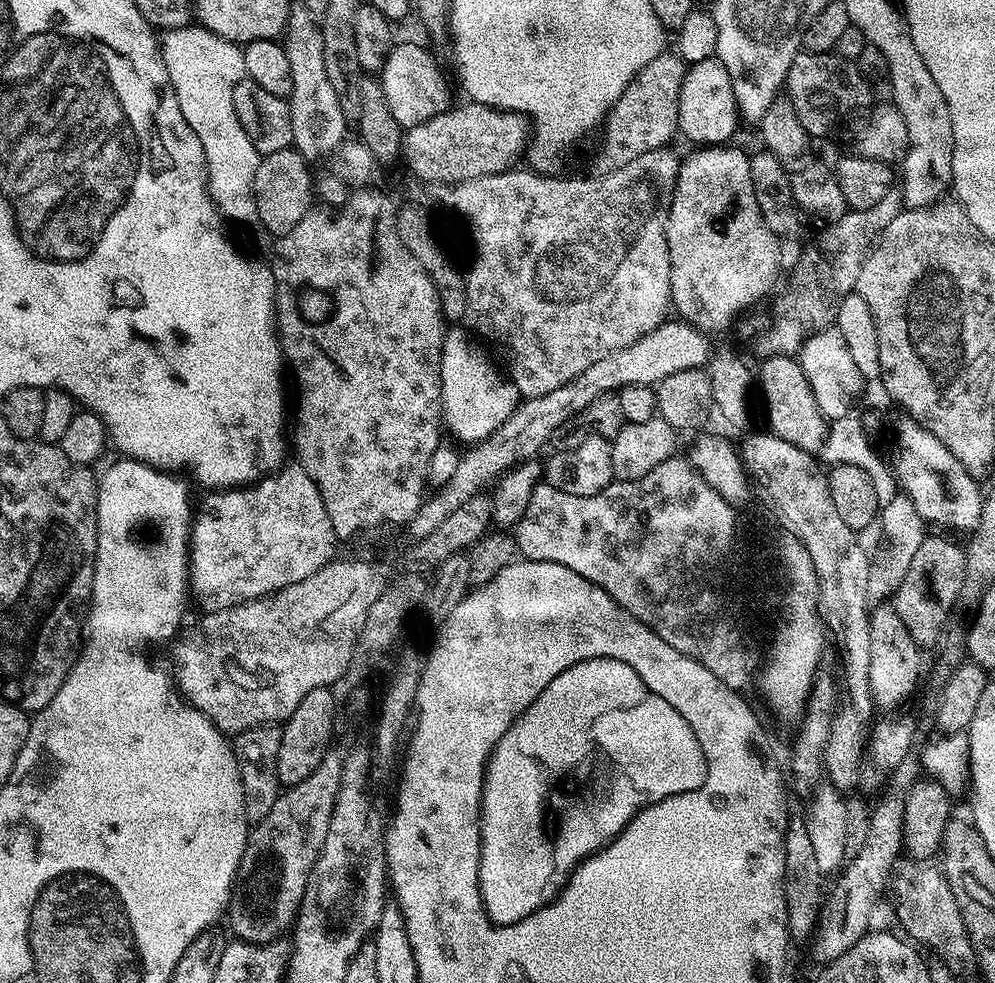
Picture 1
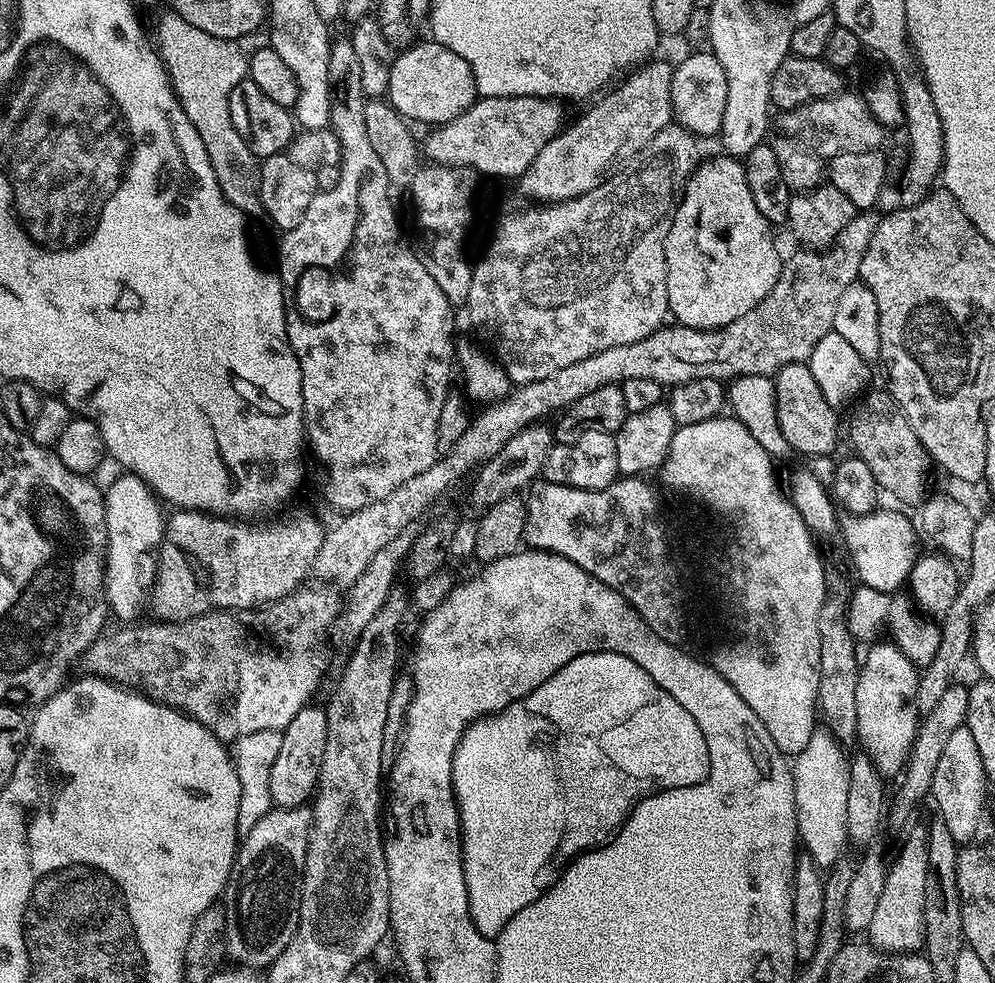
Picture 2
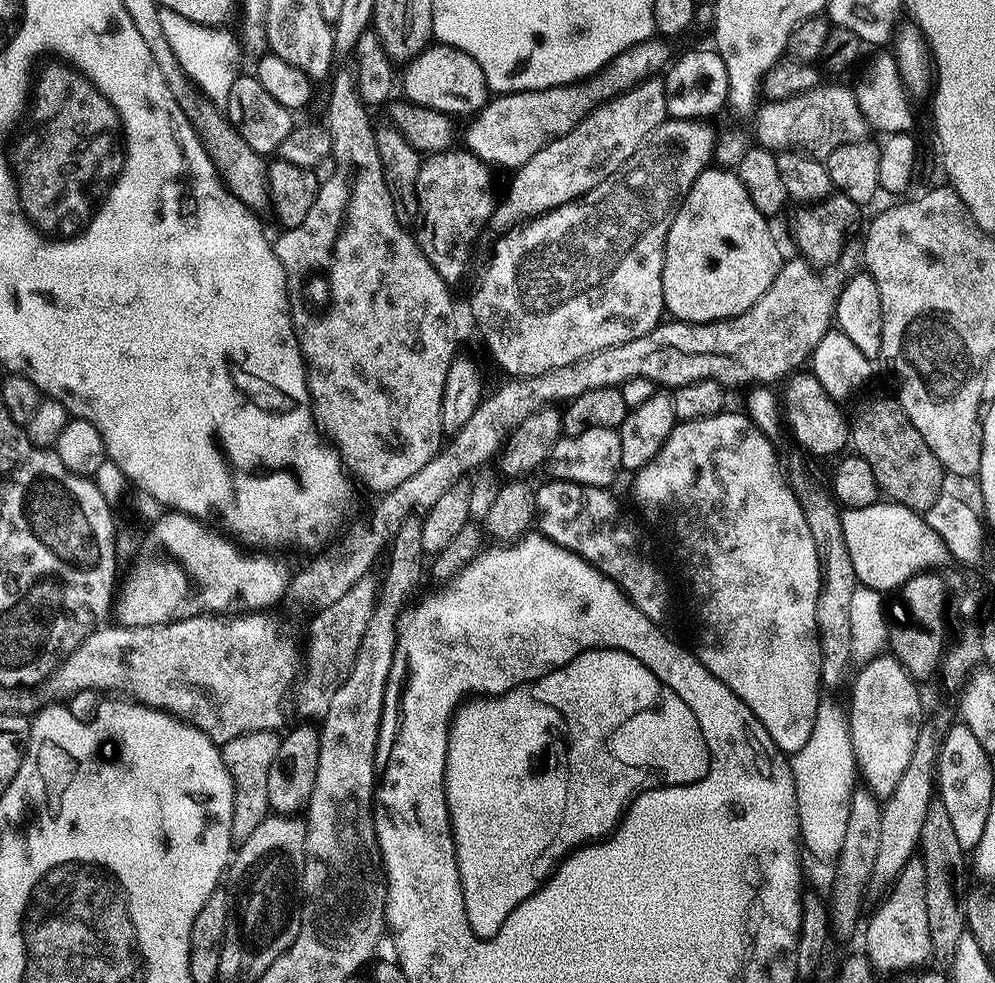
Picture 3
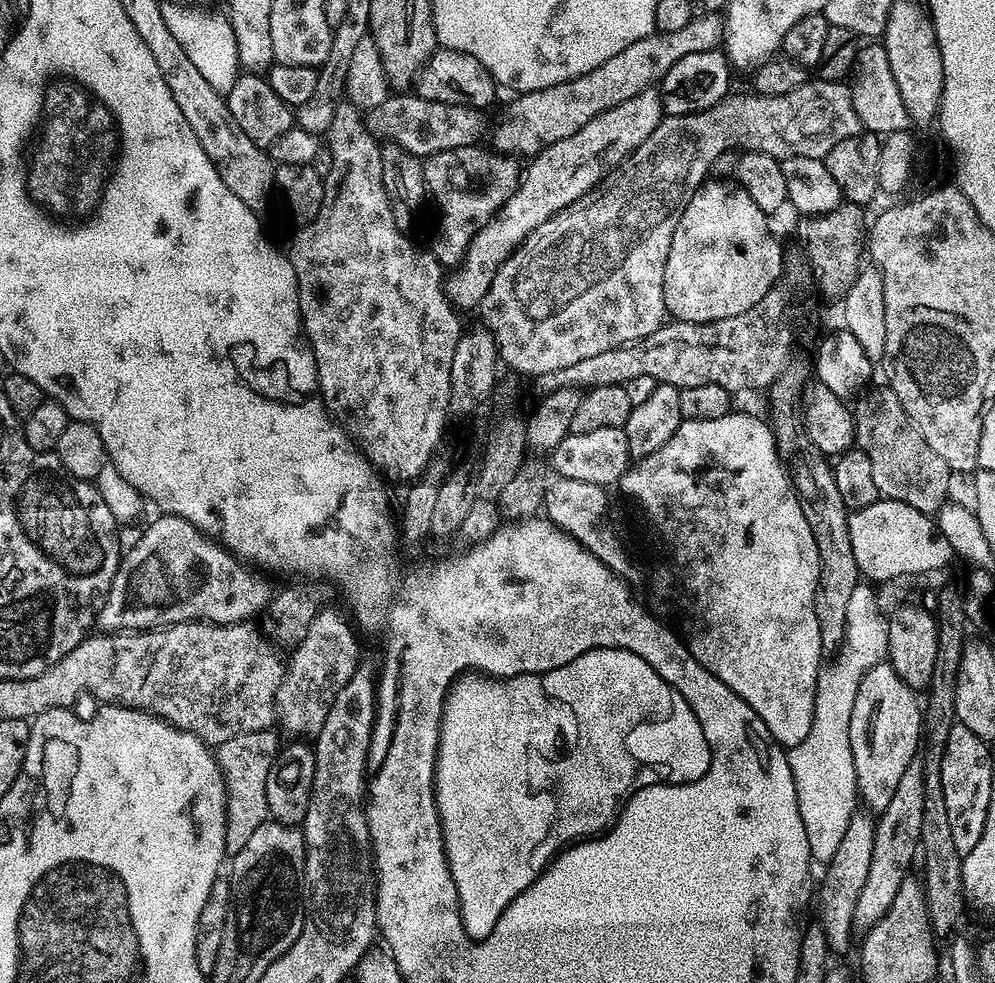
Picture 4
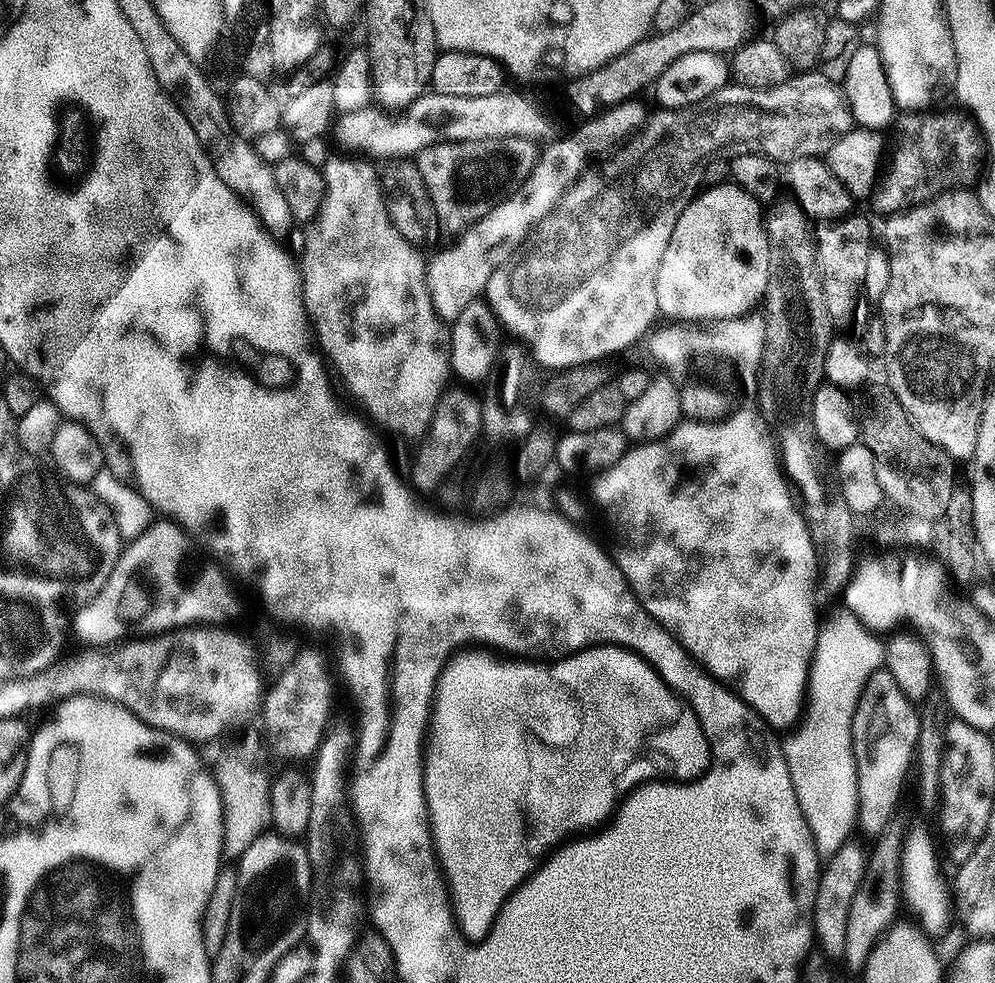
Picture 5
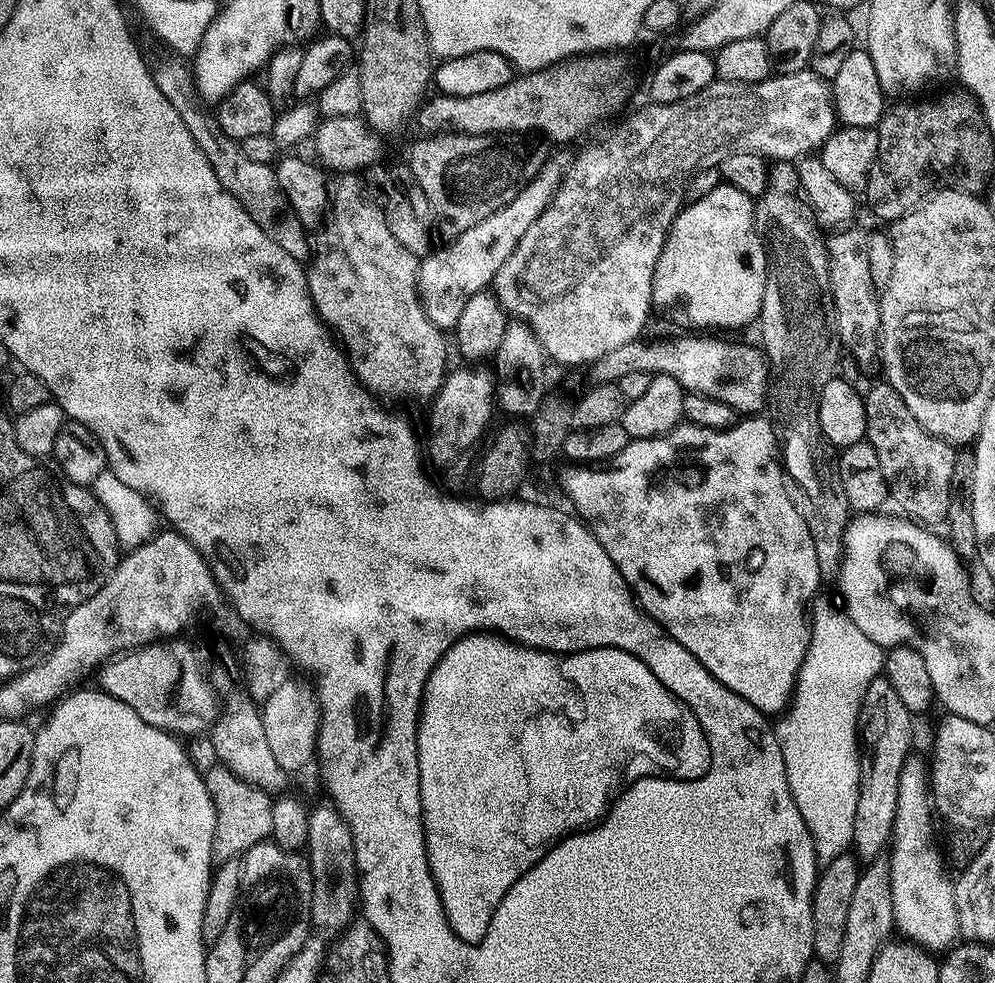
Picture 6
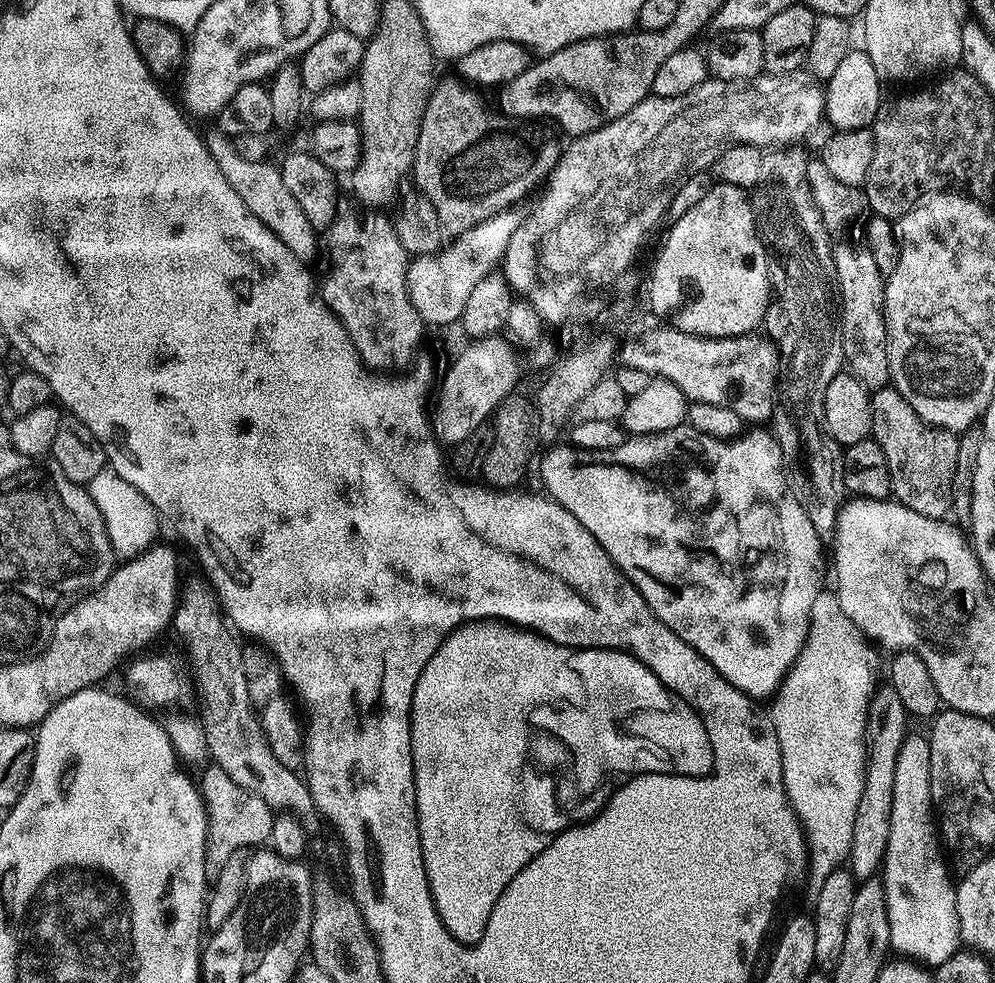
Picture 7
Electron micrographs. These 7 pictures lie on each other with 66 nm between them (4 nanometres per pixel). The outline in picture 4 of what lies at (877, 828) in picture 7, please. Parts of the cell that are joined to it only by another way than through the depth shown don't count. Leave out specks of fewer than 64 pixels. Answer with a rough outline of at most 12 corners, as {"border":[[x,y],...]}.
{"border":[[891,664],[850,714],[856,790],[884,813],[921,751],[917,693]]}

